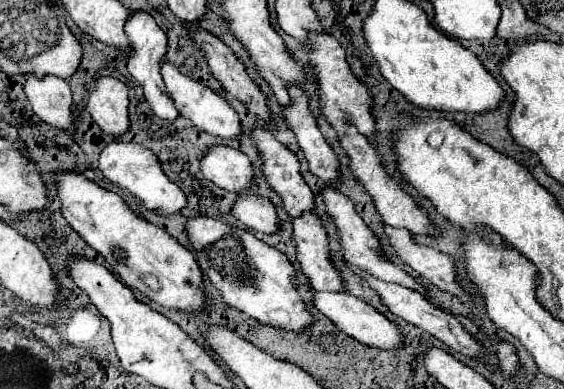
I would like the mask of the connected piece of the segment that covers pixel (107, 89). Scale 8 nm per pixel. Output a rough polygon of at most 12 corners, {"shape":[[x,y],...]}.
{"shape":[[90,80],[86,110],[112,136],[128,130],[128,86]]}

